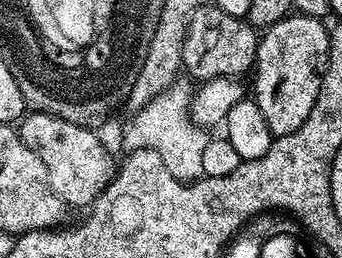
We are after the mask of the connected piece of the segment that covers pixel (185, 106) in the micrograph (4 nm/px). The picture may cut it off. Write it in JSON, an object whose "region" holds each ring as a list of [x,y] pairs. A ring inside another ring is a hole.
{"region":[[[174,83],[169,89],[151,99],[137,113],[132,114],[125,125],[126,150],[150,149],[163,159],[167,171],[177,181],[190,182],[203,174],[203,147],[207,147],[210,134],[193,122],[189,115],[191,89],[182,83]]]}

